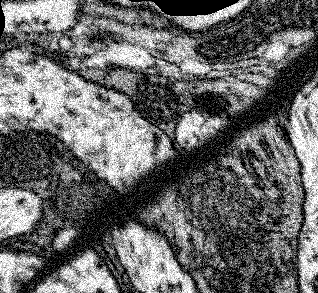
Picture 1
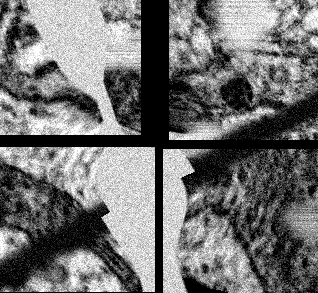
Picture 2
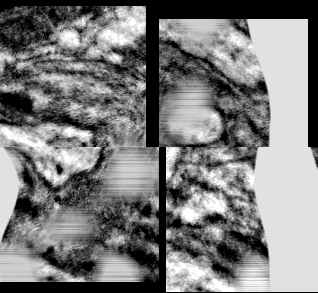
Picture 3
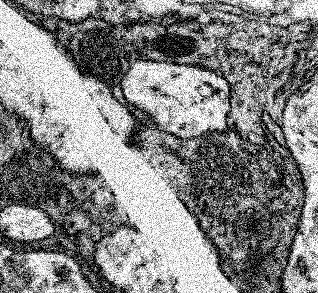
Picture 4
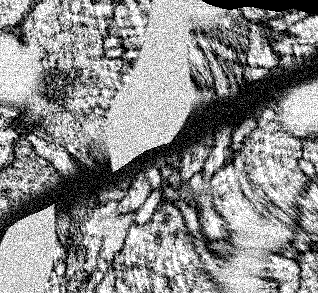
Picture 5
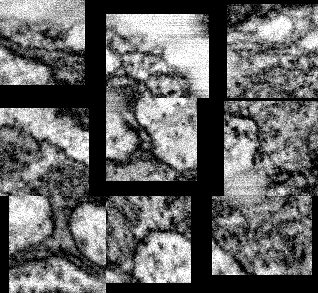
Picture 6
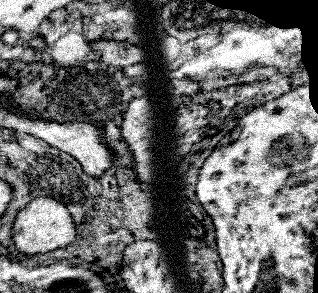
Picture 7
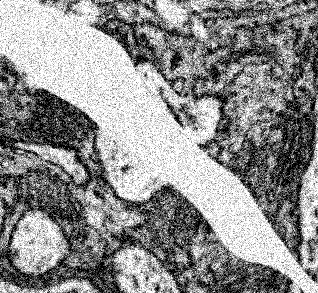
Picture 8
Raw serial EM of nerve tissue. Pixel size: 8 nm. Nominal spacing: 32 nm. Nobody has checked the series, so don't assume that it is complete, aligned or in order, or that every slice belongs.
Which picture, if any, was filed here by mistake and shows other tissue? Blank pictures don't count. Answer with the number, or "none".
5

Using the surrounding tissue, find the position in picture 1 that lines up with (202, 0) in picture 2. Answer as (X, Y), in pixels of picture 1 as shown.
(201, 44)

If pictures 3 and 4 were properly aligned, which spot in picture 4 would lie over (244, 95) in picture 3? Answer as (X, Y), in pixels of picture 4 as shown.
(79, 190)

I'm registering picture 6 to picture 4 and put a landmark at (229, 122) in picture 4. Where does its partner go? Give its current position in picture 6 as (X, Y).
(260, 160)

